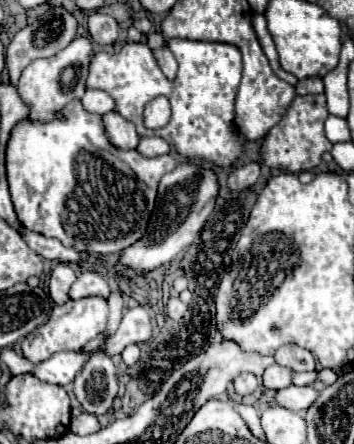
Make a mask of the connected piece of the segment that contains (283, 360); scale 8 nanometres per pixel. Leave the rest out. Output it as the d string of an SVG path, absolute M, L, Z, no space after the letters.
M295 344L281 346L275 352L275 360L277 360L279 366L287 366L295 372L305 372L305 370L315 370L317 368L317 364L313 360L313 354L309 350L303 350L301 346L295 346Z

